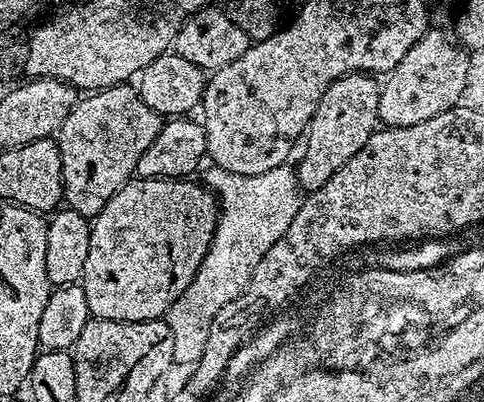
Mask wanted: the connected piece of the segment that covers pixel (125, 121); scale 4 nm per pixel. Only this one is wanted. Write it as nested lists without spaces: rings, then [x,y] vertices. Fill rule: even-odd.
[[[129,83],[118,84],[115,88],[104,88],[93,94],[86,94],[64,118],[62,129],[56,133],[60,158],[62,159],[62,195],[65,207],[76,210],[80,215],[93,218],[108,206],[108,202],[136,173],[136,162],[140,154],[152,146],[152,138],[161,130],[164,120],[140,98],[137,87]]]

